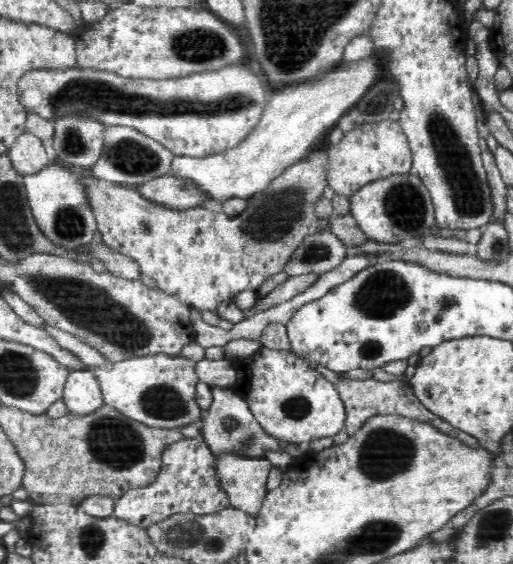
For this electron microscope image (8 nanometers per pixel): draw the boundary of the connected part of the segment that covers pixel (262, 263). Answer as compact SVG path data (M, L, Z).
M327 142L311 151L301 162L290 166L267 186L267 189L252 196L252 204L239 215L228 216L223 212L205 207L181 210L163 206L145 198L135 187L117 186L85 175L83 186L89 198L89 206L95 215L102 241L116 252L122 253L139 264L143 274L148 275L169 295L178 296L183 303L196 309L215 312L217 305L233 299L239 291L255 291L269 277L285 270L289 259L309 235L309 225L317 221L317 200L328 185L326 178L328 160Z

